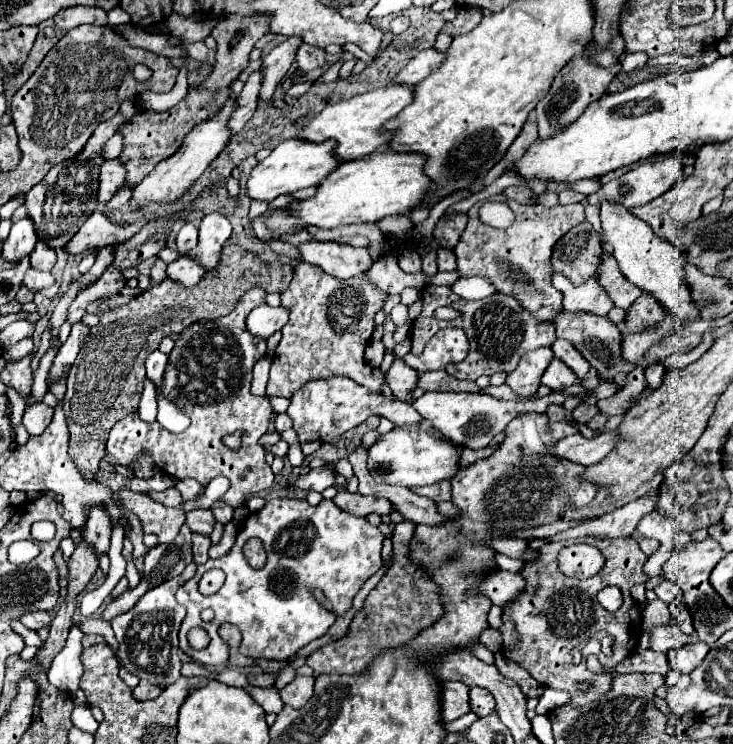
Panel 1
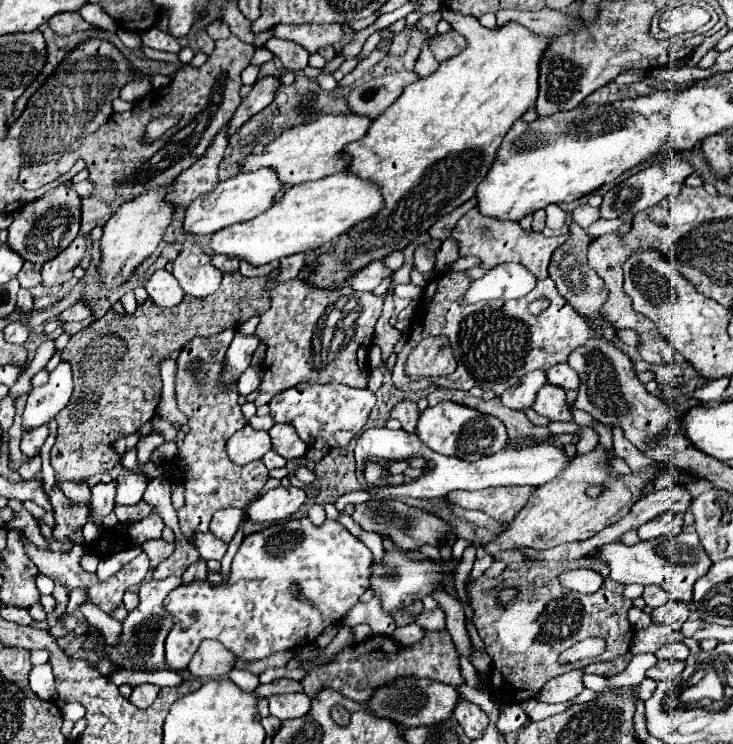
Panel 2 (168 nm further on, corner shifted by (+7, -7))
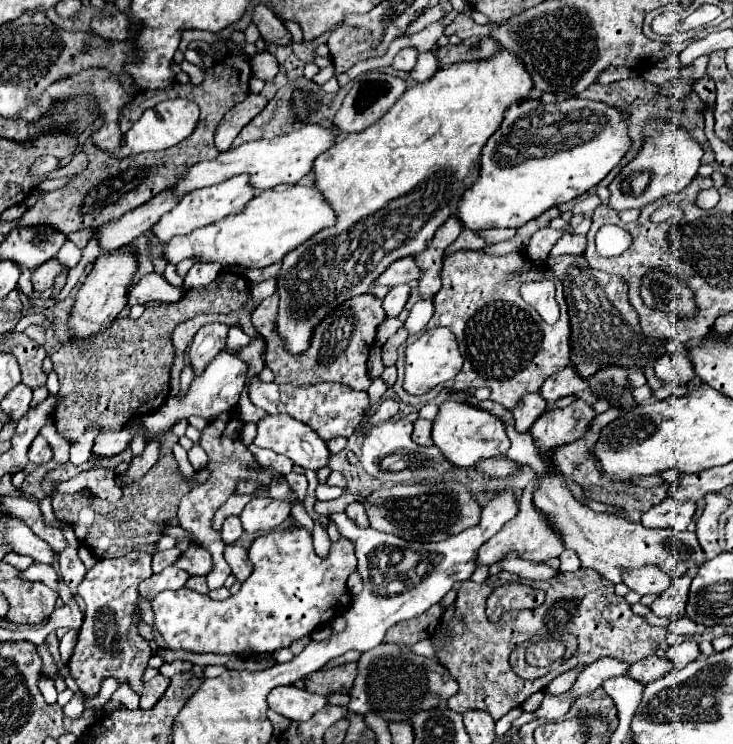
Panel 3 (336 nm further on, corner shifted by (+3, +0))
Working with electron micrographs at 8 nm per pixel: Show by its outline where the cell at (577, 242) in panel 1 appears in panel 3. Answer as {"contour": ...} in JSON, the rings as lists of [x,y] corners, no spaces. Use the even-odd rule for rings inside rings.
{"contour":[[[583,255],[549,257],[547,265],[555,273],[555,277],[563,281],[565,287],[565,301],[571,323],[569,365],[579,377],[589,379],[593,377],[593,373],[597,373],[597,369],[609,365],[643,369],[667,353],[667,341],[653,337],[651,345],[651,337],[643,335],[639,327],[639,315],[629,303],[629,287],[625,285],[623,277],[591,269]]]}

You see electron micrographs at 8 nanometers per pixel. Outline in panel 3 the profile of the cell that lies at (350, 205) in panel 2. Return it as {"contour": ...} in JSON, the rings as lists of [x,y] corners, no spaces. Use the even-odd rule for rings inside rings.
{"contour":[[[295,185],[287,191],[261,191],[237,215],[229,215],[213,225],[195,229],[187,237],[173,237],[165,243],[163,257],[167,263],[177,265],[183,259],[197,259],[199,263],[241,265],[245,269],[259,269],[279,263],[289,251],[305,243],[317,231],[335,223],[335,213],[313,185]]]}

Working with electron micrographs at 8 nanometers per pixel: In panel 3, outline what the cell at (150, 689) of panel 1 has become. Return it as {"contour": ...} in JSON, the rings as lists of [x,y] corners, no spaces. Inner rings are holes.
{"contour":[[[157,675],[157,677],[153,677],[151,681],[147,681],[145,683],[145,689],[143,689],[143,695],[141,695],[141,709],[153,709],[155,707],[155,703],[163,697],[163,693],[165,693],[165,689],[169,687],[169,677],[165,677],[165,675]]]}

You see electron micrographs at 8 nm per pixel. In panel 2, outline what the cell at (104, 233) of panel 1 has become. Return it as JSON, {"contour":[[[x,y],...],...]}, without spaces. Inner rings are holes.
{"contour":[[[77,236],[69,248],[65,248],[61,254],[57,254],[53,260],[49,260],[41,274],[43,274],[43,284],[45,286],[53,286],[53,284],[63,284],[73,276],[75,266],[81,262],[81,256],[85,254],[87,246],[85,246],[85,236]]]}

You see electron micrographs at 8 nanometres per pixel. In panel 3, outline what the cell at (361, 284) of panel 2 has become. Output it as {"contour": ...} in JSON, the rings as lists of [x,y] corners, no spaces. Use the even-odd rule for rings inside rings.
{"contour":[[[403,257],[401,261],[395,261],[393,265],[389,265],[389,269],[375,283],[395,287],[395,285],[401,285],[401,283],[417,281],[419,275],[421,275],[421,269],[417,267],[415,259],[413,257]]]}

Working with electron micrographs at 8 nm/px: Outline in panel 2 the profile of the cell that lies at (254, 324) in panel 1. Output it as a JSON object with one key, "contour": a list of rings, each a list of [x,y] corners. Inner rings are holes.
{"contour":[[[235,332],[235,338],[227,350],[227,374],[225,374],[225,382],[235,382],[241,372],[251,364],[251,356],[257,350],[261,340],[257,340],[255,334],[243,334],[243,332]]]}

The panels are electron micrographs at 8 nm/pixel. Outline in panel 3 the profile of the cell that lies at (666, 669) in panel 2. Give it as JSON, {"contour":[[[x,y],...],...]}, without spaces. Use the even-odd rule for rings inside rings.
{"contour":[[[649,655],[649,657],[645,657],[645,659],[641,659],[641,661],[633,663],[633,665],[629,665],[627,675],[631,679],[635,679],[635,681],[639,681],[639,683],[645,685],[645,683],[651,683],[651,681],[663,677],[669,671],[673,671],[673,663],[669,659],[661,659],[657,655]]]}

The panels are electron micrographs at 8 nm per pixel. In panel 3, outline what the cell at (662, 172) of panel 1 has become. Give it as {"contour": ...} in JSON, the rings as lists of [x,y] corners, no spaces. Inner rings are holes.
{"contour":[[[667,119],[649,121],[649,125],[645,125],[645,139],[639,153],[635,155],[633,161],[629,161],[621,169],[621,173],[609,185],[609,191],[611,191],[609,205],[617,211],[643,207],[659,197],[685,189],[691,183],[691,179],[697,175],[701,157],[703,157],[703,149],[689,135],[685,127],[677,123],[669,123]]]}

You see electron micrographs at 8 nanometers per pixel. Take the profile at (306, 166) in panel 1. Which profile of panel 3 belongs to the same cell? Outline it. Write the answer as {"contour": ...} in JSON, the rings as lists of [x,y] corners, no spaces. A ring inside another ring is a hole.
{"contour":[[[237,175],[231,177],[229,181],[223,181],[221,185],[213,185],[213,187],[205,187],[205,189],[195,189],[193,193],[185,195],[169,213],[165,213],[161,217],[161,221],[157,221],[153,225],[153,233],[161,243],[167,243],[171,237],[175,235],[187,235],[191,231],[195,231],[197,227],[205,227],[209,223],[215,223],[231,213],[239,213],[255,195],[255,189],[249,185],[249,177],[245,175]]]}

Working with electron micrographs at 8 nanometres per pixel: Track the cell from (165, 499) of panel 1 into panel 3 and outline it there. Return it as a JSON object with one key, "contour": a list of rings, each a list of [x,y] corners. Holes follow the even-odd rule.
{"contour":[[[93,467],[89,471],[81,471],[79,475],[75,475],[73,479],[59,483],[57,491],[61,493],[79,493],[83,489],[93,491],[97,497],[107,499],[111,503],[121,499],[121,489],[115,485],[113,481],[115,471],[113,469],[103,469],[103,467]]]}

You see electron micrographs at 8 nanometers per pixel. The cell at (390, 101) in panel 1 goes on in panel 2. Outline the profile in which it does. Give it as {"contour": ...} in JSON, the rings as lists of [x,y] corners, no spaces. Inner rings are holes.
{"contour":[[[353,112],[349,114],[321,114],[317,120],[295,126],[285,130],[275,142],[271,142],[263,154],[249,154],[243,164],[241,170],[249,172],[249,170],[257,170],[263,166],[271,166],[277,174],[279,180],[285,186],[295,186],[301,182],[309,182],[309,180],[319,180],[323,176],[341,172],[349,168],[349,154],[343,152],[343,148],[359,138],[363,138],[369,130],[373,120],[369,120],[367,116],[353,116]]]}

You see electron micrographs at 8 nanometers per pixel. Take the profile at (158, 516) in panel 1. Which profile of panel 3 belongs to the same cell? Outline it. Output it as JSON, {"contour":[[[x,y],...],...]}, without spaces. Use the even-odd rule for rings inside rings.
{"contour":[[[159,551],[153,555],[153,573],[161,573],[165,567],[173,565],[179,557],[173,557],[171,551]]]}

